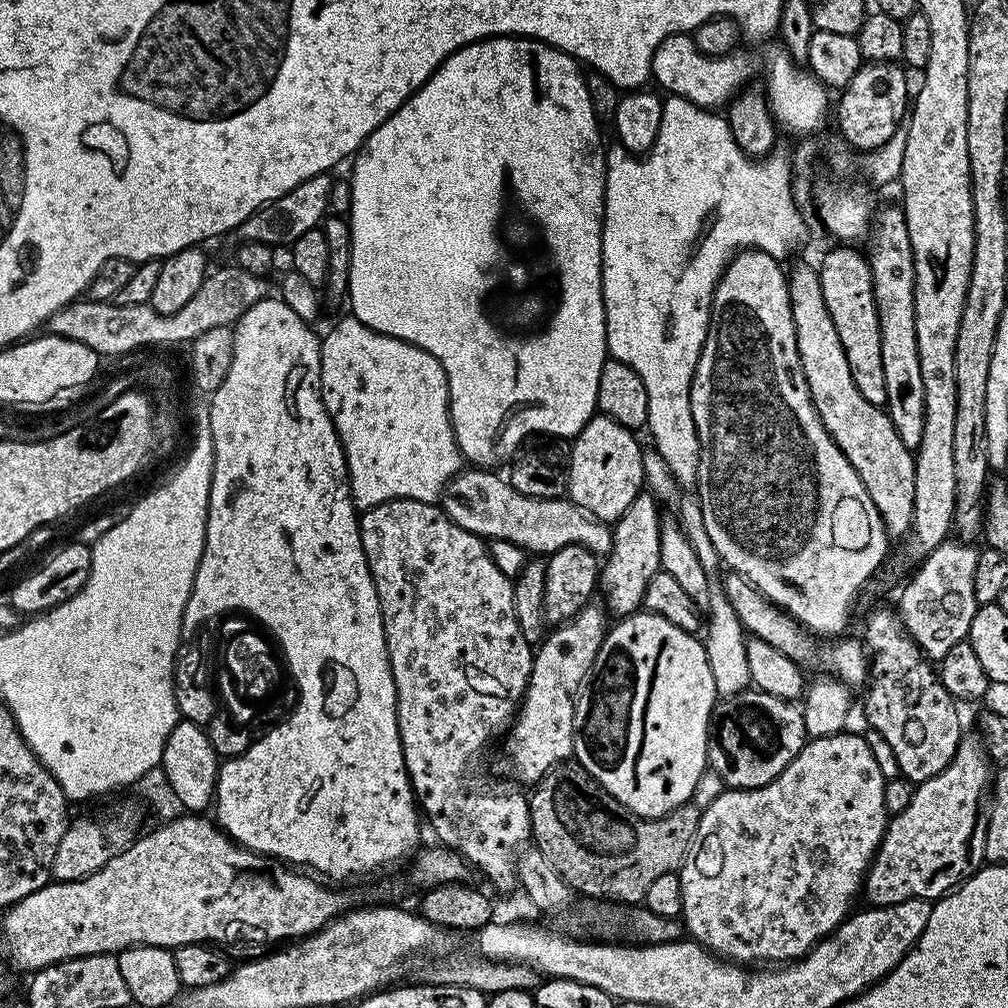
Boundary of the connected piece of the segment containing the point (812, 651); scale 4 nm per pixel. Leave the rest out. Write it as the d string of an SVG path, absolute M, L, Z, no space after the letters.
M729 571L723 577L726 598L736 611L737 617L755 639L766 642L770 646L777 648L786 658L790 658L795 664L807 666L807 664L817 664L820 668L825 668L827 675L831 679L840 681L845 688L855 690L863 689L870 676L870 656L866 651L863 639L845 635L835 642L824 642L819 648L817 637L809 634L801 625L797 624L791 616L782 608L764 599L752 583L745 576L740 576L736 572Z

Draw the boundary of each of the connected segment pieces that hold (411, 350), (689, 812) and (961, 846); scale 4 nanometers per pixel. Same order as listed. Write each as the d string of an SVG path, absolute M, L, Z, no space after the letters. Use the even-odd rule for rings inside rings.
M345 315L345 320L340 320L328 333L323 333L320 345L320 397L324 399L324 405L328 415L332 417L332 425L336 427L336 434L340 438L340 445L344 448L344 455L348 461L348 475L356 480L380 480L384 472L392 472L396 464L404 472L412 472L412 476L420 484L445 485L462 468L460 449L456 446L456 436L452 432L450 419L450 405L448 402L448 376L444 373L444 367L440 360L434 358L424 348L417 344L408 344L405 340L399 340L393 336L384 336L372 328L367 328L362 321L355 316Z
M575 759L556 764L541 780L537 780L528 796L534 847L547 858L550 866L566 881L573 893L596 902L615 902L625 906L641 903L646 889L662 874L677 871L684 863L690 842L698 830L701 809L694 803L679 804L666 816L641 818L622 802L615 800Z
M964 734L961 735L960 745L950 766L942 770L942 774L934 774L934 778L916 785L914 798L910 798L910 806L906 806L902 814L889 819L888 829L884 831L884 841L876 849L872 865L864 873L862 896L863 899L868 899L869 905L881 908L907 900L935 902L967 880L985 863L984 847L988 825L982 822L982 809L985 807L986 793L990 788L988 764L989 749L985 741L979 735Z

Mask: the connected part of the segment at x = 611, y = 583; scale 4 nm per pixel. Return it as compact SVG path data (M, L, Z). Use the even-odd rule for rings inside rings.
M642 490L630 502L626 514L614 521L612 528L612 551L608 553L600 569L598 581L599 591L604 591L603 603L613 617L623 618L631 616L644 603L646 586L656 572L661 571L660 566L660 512L658 501L651 491Z

